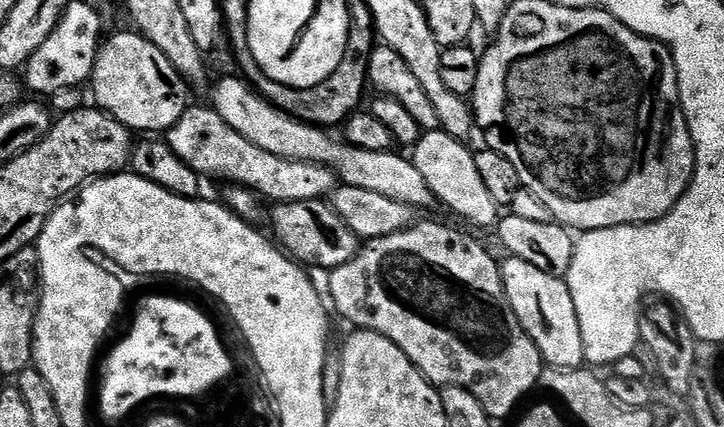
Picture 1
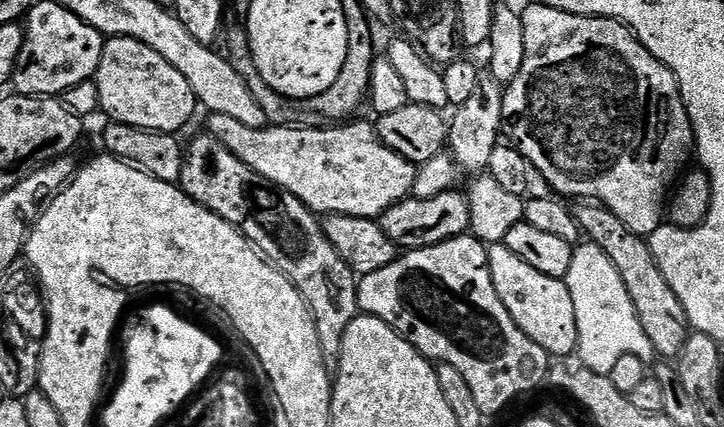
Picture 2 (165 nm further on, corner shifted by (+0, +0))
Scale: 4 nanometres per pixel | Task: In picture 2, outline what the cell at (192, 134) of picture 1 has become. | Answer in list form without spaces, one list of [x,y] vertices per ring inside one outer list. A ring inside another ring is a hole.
[[[212,114],[207,118],[207,131],[234,158],[246,162],[254,174],[262,174],[274,186],[282,186],[282,190],[294,194],[294,198],[317,214],[350,214],[370,220],[412,196],[417,165],[383,144],[371,123],[324,126],[328,128],[255,128],[238,122],[238,118],[230,118],[230,114]]]

